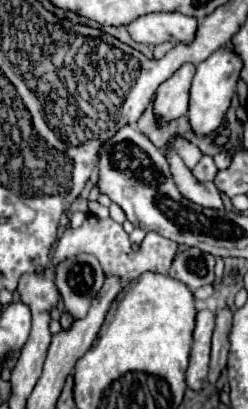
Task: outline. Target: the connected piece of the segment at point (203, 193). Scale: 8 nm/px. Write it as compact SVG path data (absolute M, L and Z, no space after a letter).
M170 148L170 154L166 156L170 162L170 170L172 170L172 178L180 190L180 194L184 198L188 198L194 204L200 204L204 208L216 208L216 210L224 210L222 204L222 196L218 192L218 188L214 186L214 182L198 182L194 180L192 172L184 166L184 162L180 160L180 156L176 154L174 148Z

